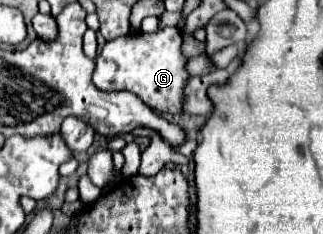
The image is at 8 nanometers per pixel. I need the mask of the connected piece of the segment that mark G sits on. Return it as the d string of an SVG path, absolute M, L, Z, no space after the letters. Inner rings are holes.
M167 26L155 34L139 32L109 40L95 58L93 84L99 90L131 90L155 112L179 114L183 112L185 84L191 78L187 72L189 58L183 54L181 44L183 36L175 26Z

